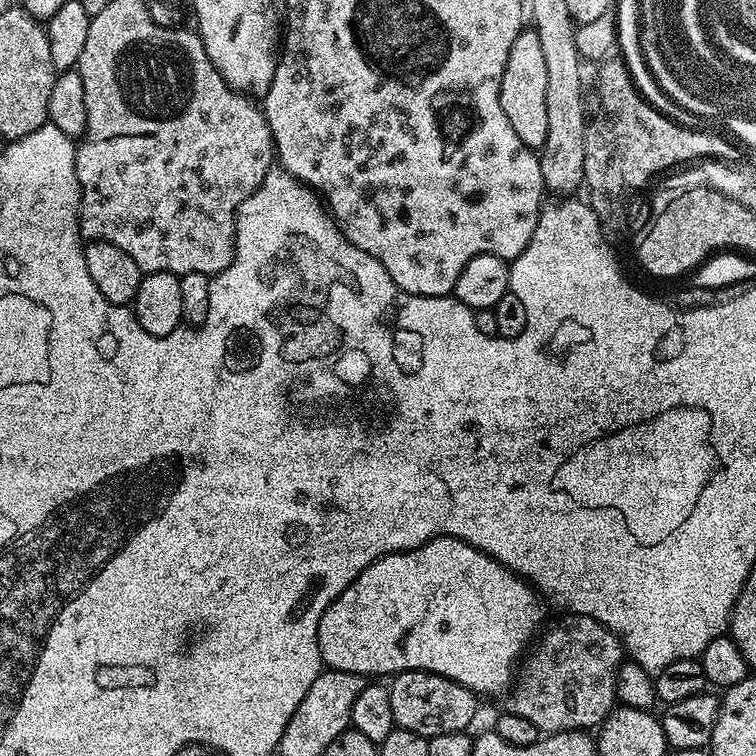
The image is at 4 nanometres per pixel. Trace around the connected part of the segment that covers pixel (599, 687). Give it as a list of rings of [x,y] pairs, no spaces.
[[[568,614],[565,617],[561,624],[554,625],[548,633],[545,631],[535,641],[534,647],[527,653],[528,665],[524,668],[520,685],[518,680],[515,687],[507,693],[507,711],[518,714],[518,718],[534,722],[534,726],[544,734],[592,730],[599,726],[612,713],[613,708],[617,707],[616,675],[626,660],[624,646],[615,632],[589,616]]]

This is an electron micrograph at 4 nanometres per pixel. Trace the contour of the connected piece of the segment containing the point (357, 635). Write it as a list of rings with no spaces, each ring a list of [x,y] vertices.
[[[439,536],[409,552],[391,552],[390,555],[378,558],[373,564],[366,566],[366,570],[362,570],[362,574],[358,574],[358,578],[354,578],[354,582],[350,582],[350,586],[346,586],[346,590],[342,590],[342,594],[322,614],[318,622],[318,650],[321,661],[331,670],[353,672],[365,678],[391,678],[397,672],[433,672],[442,678],[456,680],[476,693],[477,697],[496,696],[513,683],[512,671],[516,668],[516,659],[520,655],[521,659],[529,645],[537,639],[541,631],[540,623],[544,620],[543,607],[545,608],[542,597],[535,587],[499,564],[494,557],[487,556],[482,550],[453,536]]]

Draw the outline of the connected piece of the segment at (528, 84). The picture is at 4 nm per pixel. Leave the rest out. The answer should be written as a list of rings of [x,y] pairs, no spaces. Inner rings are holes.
[[[531,26],[520,31],[518,38],[514,38],[514,46],[510,46],[510,58],[500,83],[500,101],[502,114],[514,126],[514,134],[522,138],[526,147],[543,149],[546,129],[550,127],[546,119],[546,58],[542,55],[542,42],[538,42],[538,34]]]

